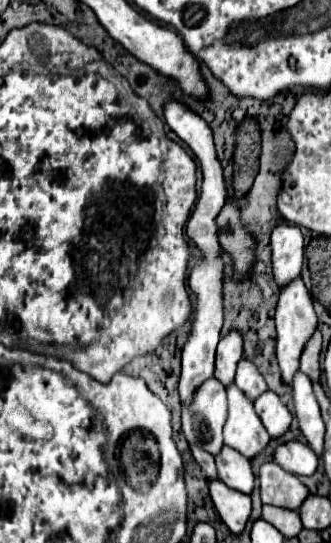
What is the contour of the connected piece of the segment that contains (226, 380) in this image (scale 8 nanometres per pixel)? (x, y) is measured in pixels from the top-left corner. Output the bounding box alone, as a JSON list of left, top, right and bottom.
[215,332,243,388]

